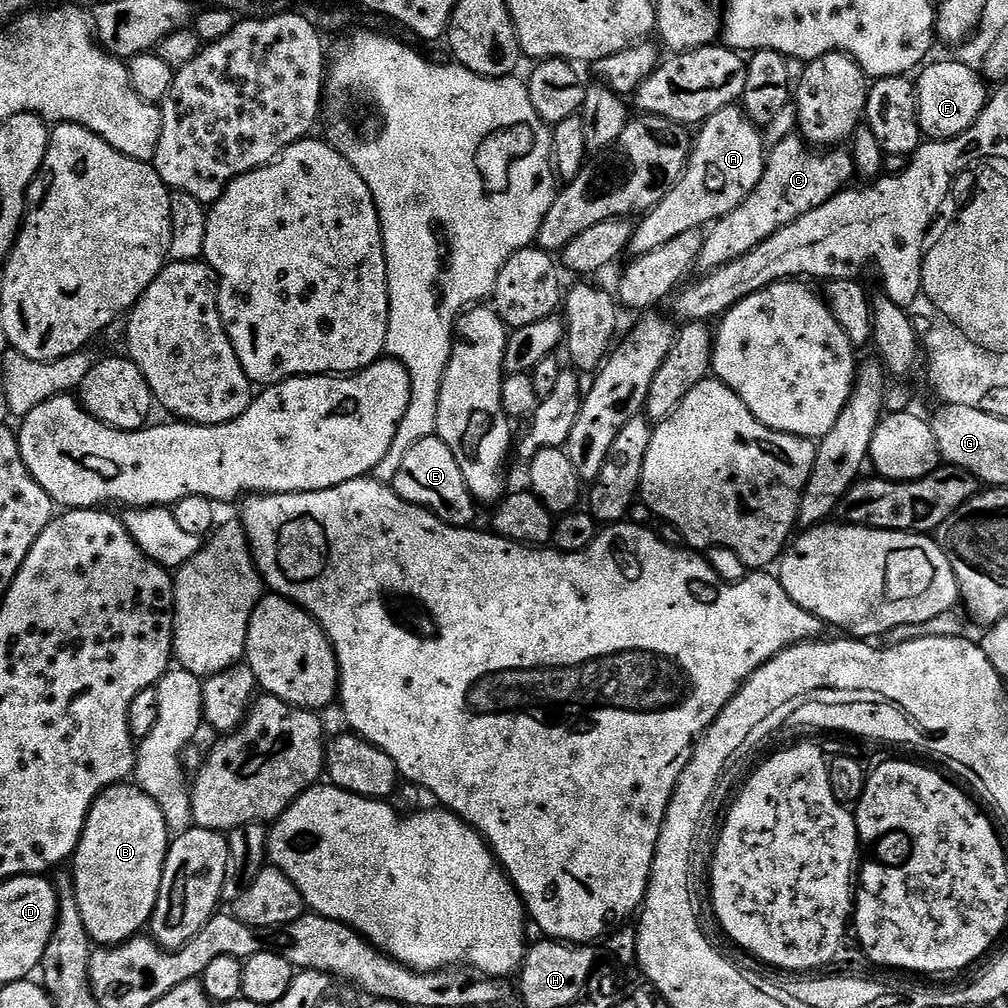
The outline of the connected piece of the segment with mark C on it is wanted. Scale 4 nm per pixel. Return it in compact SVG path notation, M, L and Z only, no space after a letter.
M796 134L778 141L773 148L771 145L764 162L762 182L758 182L758 186L754 186L754 190L746 198L746 202L742 202L742 206L738 206L738 210L726 214L707 229L704 245L700 251L699 267L704 267L704 270L721 268L723 264L734 262L734 258L742 258L742 254L754 250L754 246L758 246L766 238L770 238L770 234L774 234L779 228L784 228L790 222L802 218L802 214L806 214L811 208L822 206L827 200L844 191L846 186L853 183L855 176L856 165L852 163L851 151L817 150Z

